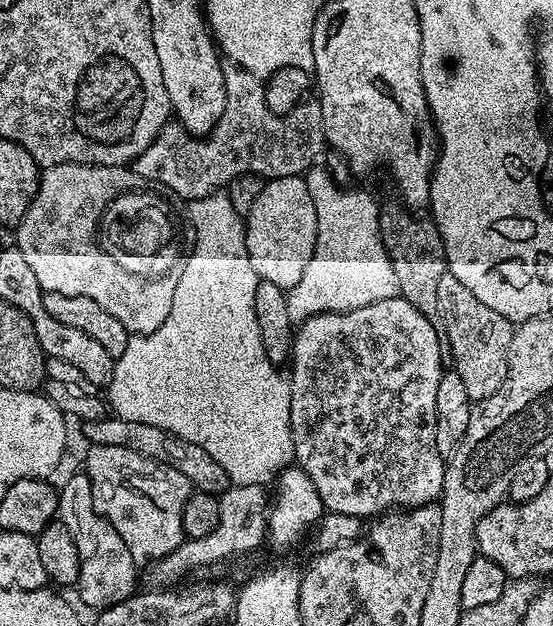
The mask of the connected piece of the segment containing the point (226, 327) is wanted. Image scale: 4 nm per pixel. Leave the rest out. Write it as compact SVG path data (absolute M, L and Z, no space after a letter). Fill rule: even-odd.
M220 190L190 201L186 205L185 211L194 229L194 244L191 248L191 255L187 259L187 265L181 273L176 293L173 294L173 310L169 310L169 318L165 318L165 322L161 322L161 326L149 335L132 335L129 346L125 346L125 354L121 354L116 359L115 373L111 383L105 388L105 399L110 411L120 420L145 422L145 426L157 426L177 438L185 438L185 442L193 442L193 446L201 446L201 450L205 450L205 454L209 454L209 458L213 458L213 462L217 462L217 466L221 466L221 470L225 470L228 481L232 485L266 485L267 480L274 481L279 473L295 459L293 434L290 428L291 383L284 373L283 376L279 373L282 371L276 365L269 362L267 352L261 342L257 318L253 314L253 296L260 279L253 270L253 262L249 262L249 250L245 246L235 248L235 240L237 244L235 223L240 223L241 217L237 214L237 210L233 210L233 202L229 202L226 191Z

